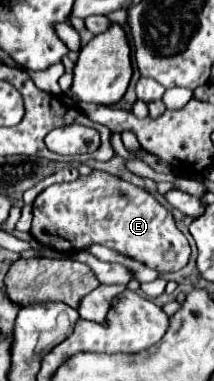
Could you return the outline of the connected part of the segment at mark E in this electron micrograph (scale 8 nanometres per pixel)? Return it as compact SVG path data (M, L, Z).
M93 170L89 176L81 176L75 182L67 184L53 184L47 190L43 190L35 202L33 202L33 226L31 236L51 246L57 252L79 252L89 248L91 244L103 244L115 252L121 252L137 262L143 262L145 266L157 270L157 272L173 272L187 264L191 248L187 238L179 232L175 226L173 216L169 210L165 210L149 192L113 176L107 172Z

